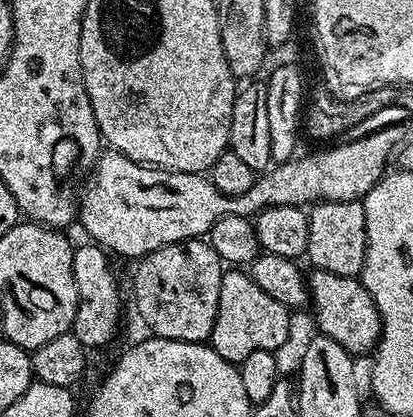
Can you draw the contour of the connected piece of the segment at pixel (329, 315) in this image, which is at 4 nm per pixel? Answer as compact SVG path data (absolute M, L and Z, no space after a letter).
M313 269L307 275L310 311L316 317L316 326L323 337L334 340L346 348L353 356L371 355L380 341L380 313L366 292L363 281L359 277L338 276L334 272Z

